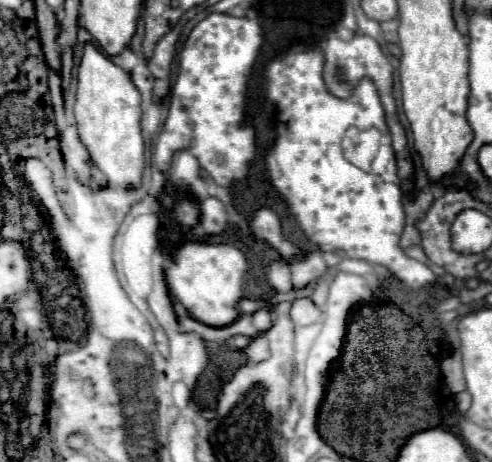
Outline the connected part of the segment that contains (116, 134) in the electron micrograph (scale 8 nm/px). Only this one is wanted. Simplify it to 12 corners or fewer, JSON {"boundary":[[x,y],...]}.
{"boundary":[[93,44],[77,68],[81,142],[113,188],[143,172],[141,94]]}

